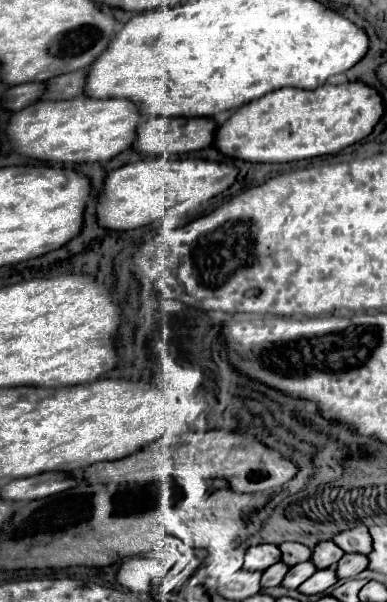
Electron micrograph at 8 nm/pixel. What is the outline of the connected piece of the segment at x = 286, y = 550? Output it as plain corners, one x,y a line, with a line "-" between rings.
284,542
278,548
282,550
282,562
286,562
288,566
294,566
298,562
306,562
312,556
312,552
310,552
308,546
296,544
296,542

